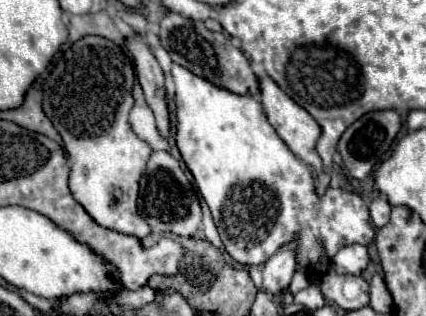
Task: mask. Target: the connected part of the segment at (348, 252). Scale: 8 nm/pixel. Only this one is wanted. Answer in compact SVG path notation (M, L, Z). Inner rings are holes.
M348 245L332 259L332 269L338 275L360 275L370 263L368 249L364 245Z

